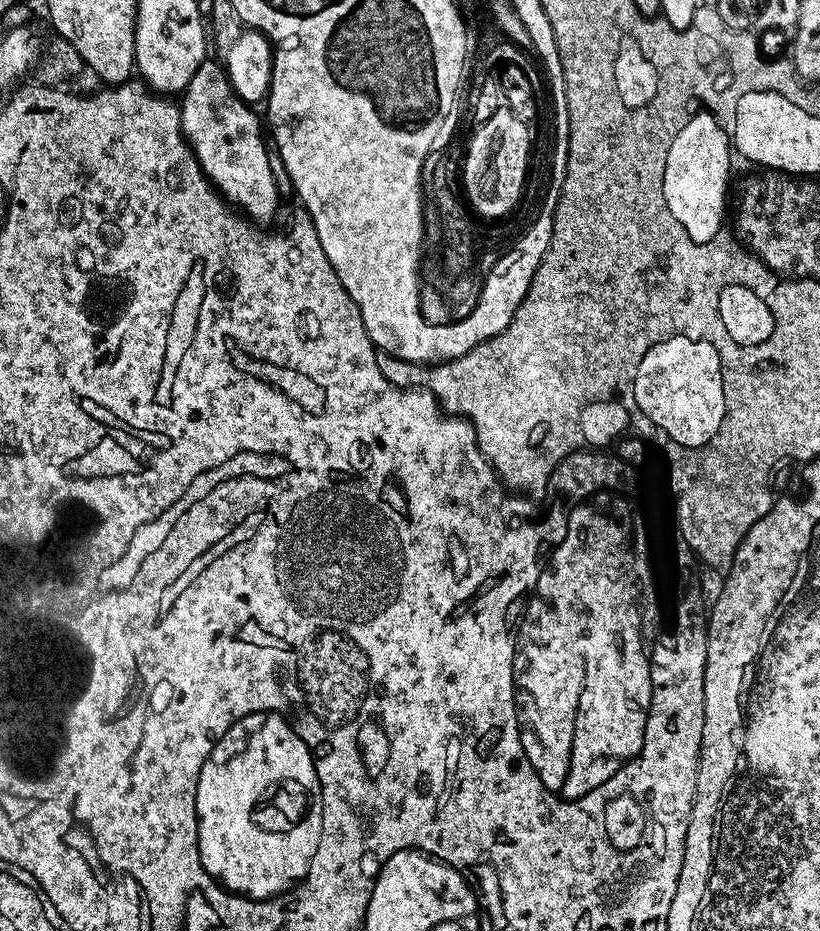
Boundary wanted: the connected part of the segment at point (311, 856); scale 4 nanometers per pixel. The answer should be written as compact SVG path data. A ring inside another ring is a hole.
M255 712L249 716L243 716L241 720L237 720L228 733L223 736L214 746L214 750L206 758L206 762L202 766L202 770L198 774L198 790L196 791L196 817L198 818L198 857L197 866L226 866L226 902L229 898L242 898L244 903L256 904L268 901L273 901L279 898L286 898L292 890L301 888L302 885L310 882L312 875L314 875L315 853L318 850L318 842L322 838L322 806L320 805L319 791L314 790L314 786L318 785L318 774L316 773L316 762L312 759L312 749L306 746L306 742L298 735L292 728L291 724L280 715L279 712Z

